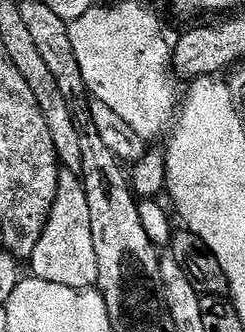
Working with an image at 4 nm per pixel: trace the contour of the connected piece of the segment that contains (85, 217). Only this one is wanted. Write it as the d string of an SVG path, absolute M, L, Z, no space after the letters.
M62 170L55 205L49 214L43 237L33 250L32 278L51 281L51 285L67 285L67 289L88 291L96 288L99 261L95 261L95 237L91 237L91 209L87 206L87 193L81 176Z

